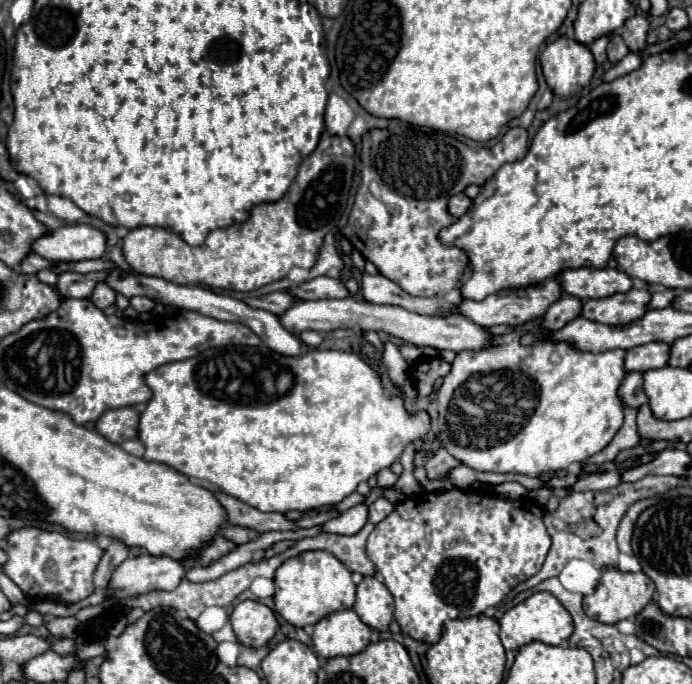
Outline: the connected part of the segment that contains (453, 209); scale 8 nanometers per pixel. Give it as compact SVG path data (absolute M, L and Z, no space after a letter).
M464 193L454 195L454 197L450 199L450 203L448 203L448 211L450 211L454 217L466 215L468 207L472 207L472 199L470 199L468 195L464 195Z

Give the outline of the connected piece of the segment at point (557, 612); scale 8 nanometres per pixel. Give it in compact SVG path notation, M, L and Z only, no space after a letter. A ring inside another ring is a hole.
M546 591L530 595L526 601L518 603L510 611L506 611L498 623L502 629L500 631L502 645L510 651L516 651L530 641L542 641L548 645L562 645L564 641L568 641L568 637L574 631L570 613L564 609L564 605L552 593L546 593Z

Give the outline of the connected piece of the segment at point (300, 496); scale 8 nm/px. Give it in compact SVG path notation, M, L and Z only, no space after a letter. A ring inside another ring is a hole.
M266 345L258 347L224 347L224 349L208 349L196 357L190 357L186 361L176 361L162 365L154 369L152 373L146 375L146 385L152 389L152 399L148 401L146 409L140 415L140 433L138 439L146 447L146 461L156 461L164 463L178 473L186 477L194 477L198 481L210 481L216 489L222 493L244 501L246 505L258 509L258 511L310 511L310 509L320 509L326 505L336 505L342 499L346 499L350 493L356 491L358 483L368 481L374 477L380 469L392 467L402 451L406 449L408 443L414 443L430 431L430 413L428 411L416 411L408 413L402 395L388 395L384 393L384 383L378 371L374 371L366 359L362 359L354 351L308 351L306 355L300 357L286 357L280 355Z

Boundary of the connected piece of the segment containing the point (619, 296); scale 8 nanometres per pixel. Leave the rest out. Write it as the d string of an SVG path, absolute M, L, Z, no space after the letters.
M630 289L628 293L616 293L602 299L586 299L582 317L604 325L624 325L632 319L640 319L650 307L648 289Z

